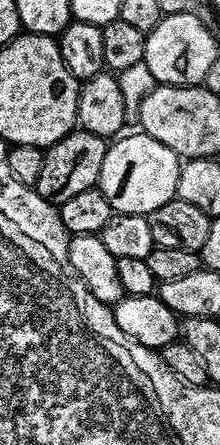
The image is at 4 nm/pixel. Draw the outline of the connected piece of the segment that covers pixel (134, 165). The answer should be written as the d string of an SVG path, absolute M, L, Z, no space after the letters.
M126 133L108 143L97 186L116 213L148 216L177 197L182 159L167 144L159 144L159 140L147 133L136 133Z

